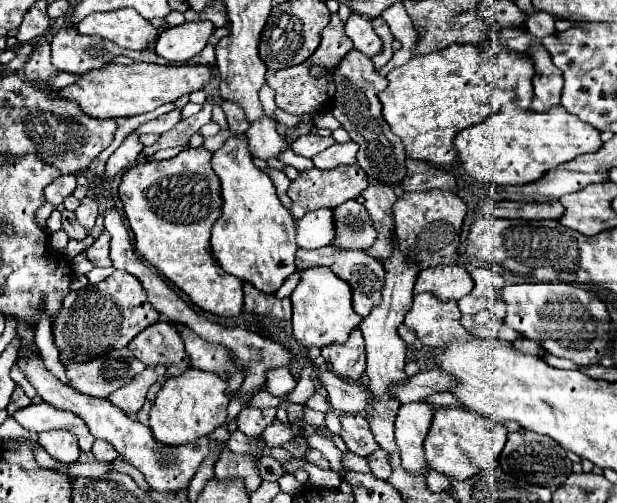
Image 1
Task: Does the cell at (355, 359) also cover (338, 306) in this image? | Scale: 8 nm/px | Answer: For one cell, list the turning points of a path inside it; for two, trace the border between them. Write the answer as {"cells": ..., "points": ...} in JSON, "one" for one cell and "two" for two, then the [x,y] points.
{"cells":"two","points":[[322,349],[324,349],[325,346],[330,345],[345,345],[345,342],[348,342],[349,338],[352,337],[353,330],[358,329]]}

